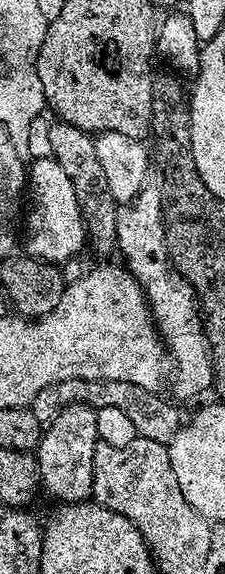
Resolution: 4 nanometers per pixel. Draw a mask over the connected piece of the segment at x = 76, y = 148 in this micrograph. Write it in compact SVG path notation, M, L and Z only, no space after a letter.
M61 120L55 121L48 130L48 144L51 155L68 173L72 182L73 192L76 194L78 207L81 210L82 221L86 226L86 234L90 248L98 254L108 254L117 247L116 212L118 203L109 191L108 179L105 178L104 168L97 158L97 151L93 135L84 132L75 125Z

